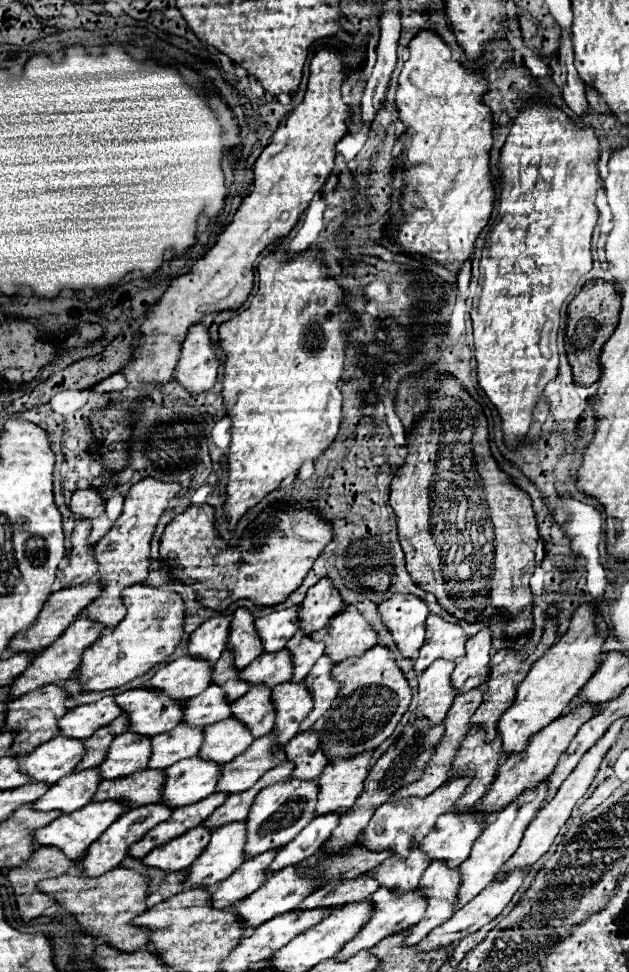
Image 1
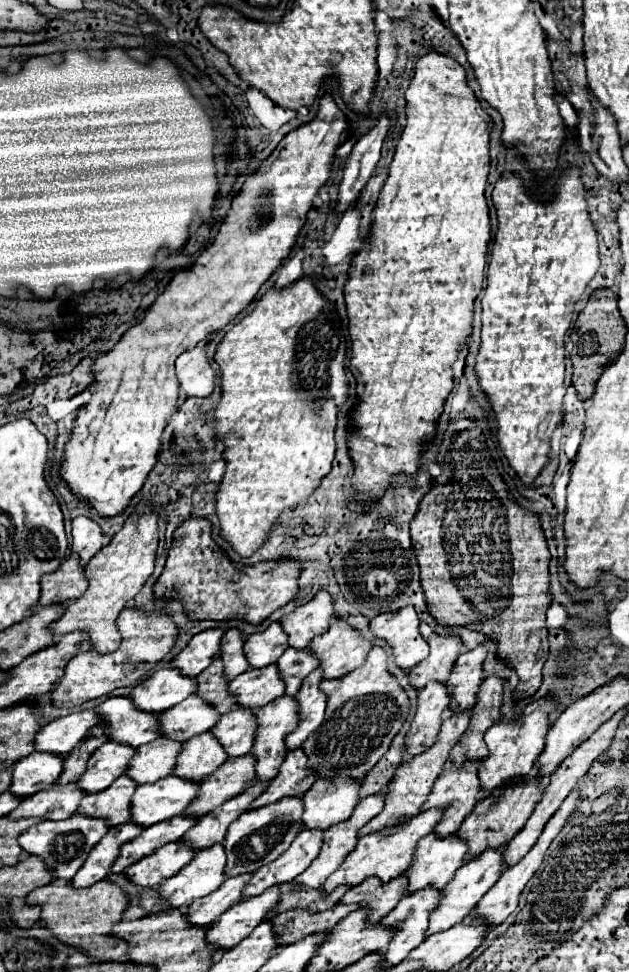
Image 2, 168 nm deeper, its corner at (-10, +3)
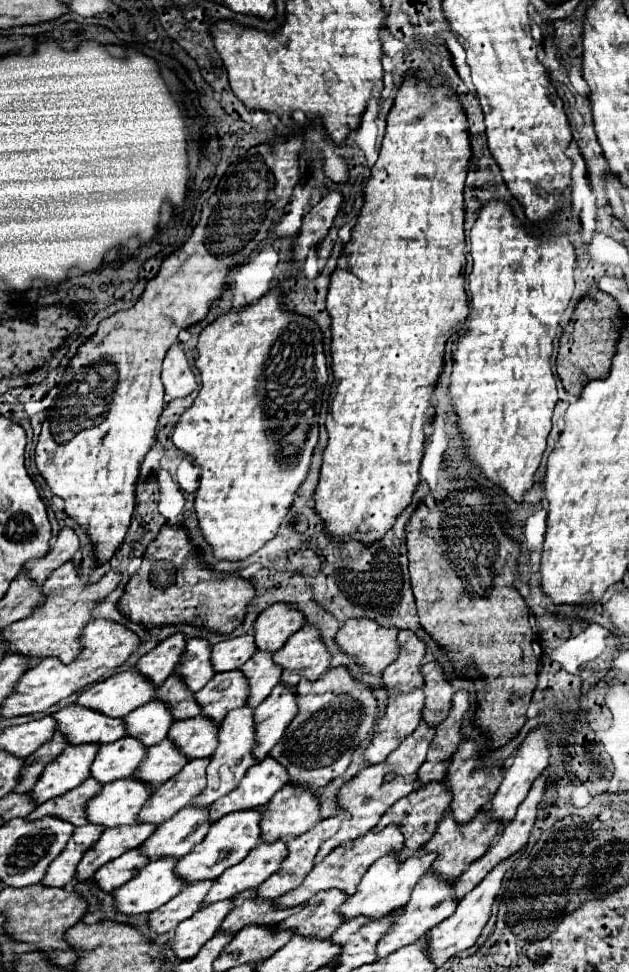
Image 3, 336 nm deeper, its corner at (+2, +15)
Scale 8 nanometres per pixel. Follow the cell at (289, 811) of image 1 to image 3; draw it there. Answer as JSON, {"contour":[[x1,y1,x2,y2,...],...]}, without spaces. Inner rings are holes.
{"contour":[[245,809,245,811,227,813,219,821,211,823,211,829,207,837,203,839,203,845,197,845,191,853,187,853,187,857,179,859,177,863,179,877,185,877,191,883,201,881,201,879,215,879,225,869,243,861,247,853,253,847,257,847,257,843,261,841,261,819,263,819,261,809]]}

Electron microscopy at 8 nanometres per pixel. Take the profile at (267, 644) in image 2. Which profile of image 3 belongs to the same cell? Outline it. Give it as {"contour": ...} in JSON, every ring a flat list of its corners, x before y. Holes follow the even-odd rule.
{"contour":[[247,633,241,637,229,637,225,641,219,641,213,645,213,665,215,671,231,671,239,669,243,663,247,663,257,653,255,635]]}

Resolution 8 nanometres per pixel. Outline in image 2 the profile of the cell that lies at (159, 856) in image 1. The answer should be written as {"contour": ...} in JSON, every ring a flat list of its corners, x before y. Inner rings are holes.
{"contour":[[167,843,155,853,139,859,125,871,125,877,139,887,155,887,159,881,179,873,183,865,193,859,193,851,183,843]]}

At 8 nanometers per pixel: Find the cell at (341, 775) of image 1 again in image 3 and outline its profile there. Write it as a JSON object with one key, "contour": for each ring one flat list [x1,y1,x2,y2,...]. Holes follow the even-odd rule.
{"contour":[[293,783,285,785,265,805,263,841,277,841,287,835,297,837,309,831,321,819,319,807,321,801,313,791]]}

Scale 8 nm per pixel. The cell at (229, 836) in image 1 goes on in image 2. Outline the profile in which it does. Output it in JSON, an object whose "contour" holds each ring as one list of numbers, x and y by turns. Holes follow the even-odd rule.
{"contour":[[221,845,197,851,189,865,159,885,159,897,171,909,183,909,193,899,213,893,225,881,225,853]]}

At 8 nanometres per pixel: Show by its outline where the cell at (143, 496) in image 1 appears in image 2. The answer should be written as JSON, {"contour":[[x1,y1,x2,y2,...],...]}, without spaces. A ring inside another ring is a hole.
{"contour":[[137,505,137,511,125,521,123,529,111,539,111,543,85,565,85,579,89,581,89,587,77,601,69,603,59,621,51,625,53,635,87,631,89,633,87,641,97,653,115,651,121,643,119,631,115,629,115,619,119,617,123,607,141,591,141,587,153,573,155,549,157,549,157,513,151,507]]}

